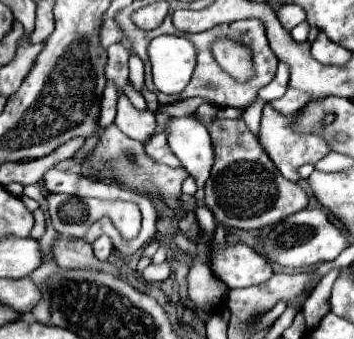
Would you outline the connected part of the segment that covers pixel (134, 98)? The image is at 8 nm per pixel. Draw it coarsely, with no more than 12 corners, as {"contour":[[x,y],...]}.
{"contour":[[130,81],[122,88],[135,108],[147,109],[145,99],[133,89]]}

